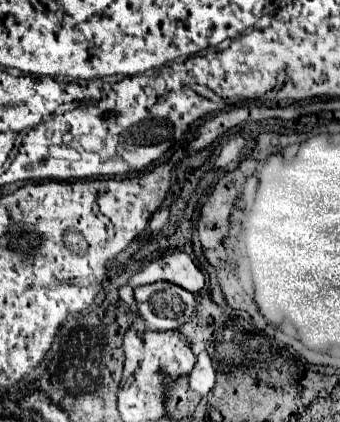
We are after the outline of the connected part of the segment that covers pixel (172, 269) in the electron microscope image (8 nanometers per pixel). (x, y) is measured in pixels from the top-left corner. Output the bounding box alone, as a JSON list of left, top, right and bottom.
[129,252,205,294]

